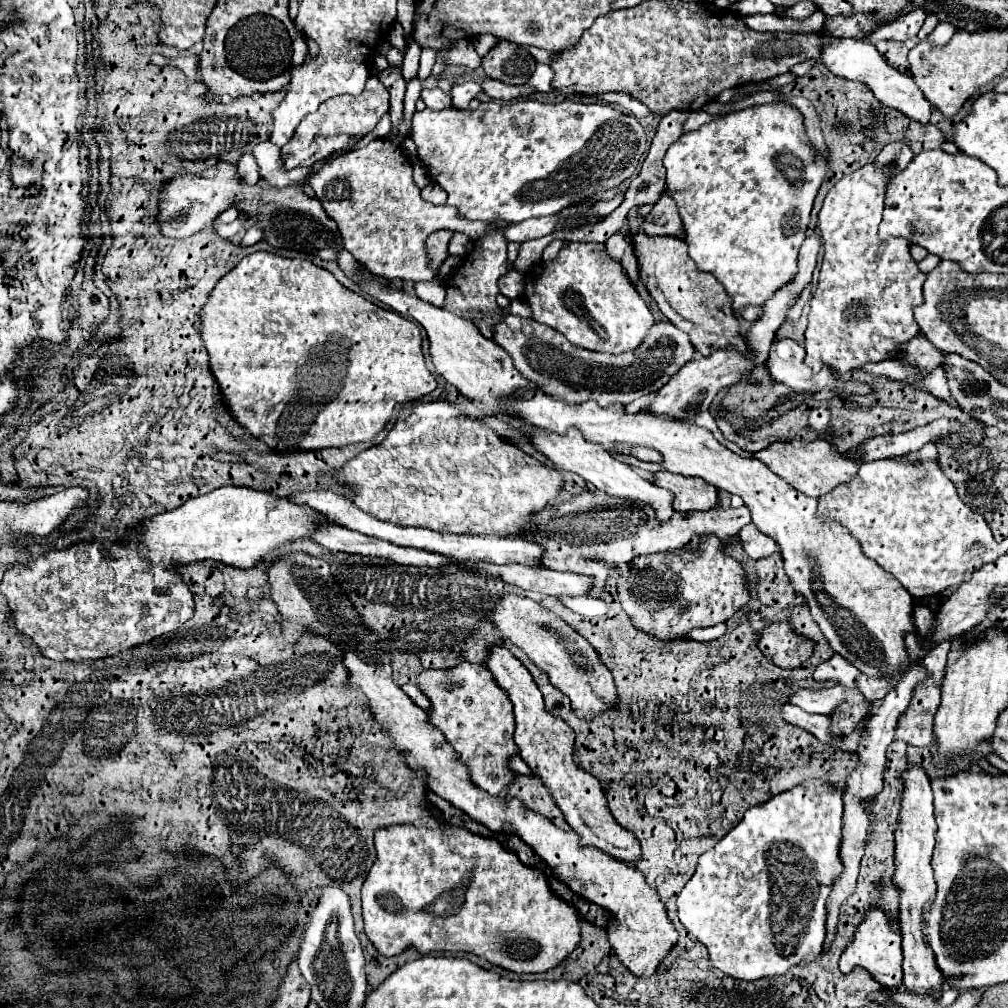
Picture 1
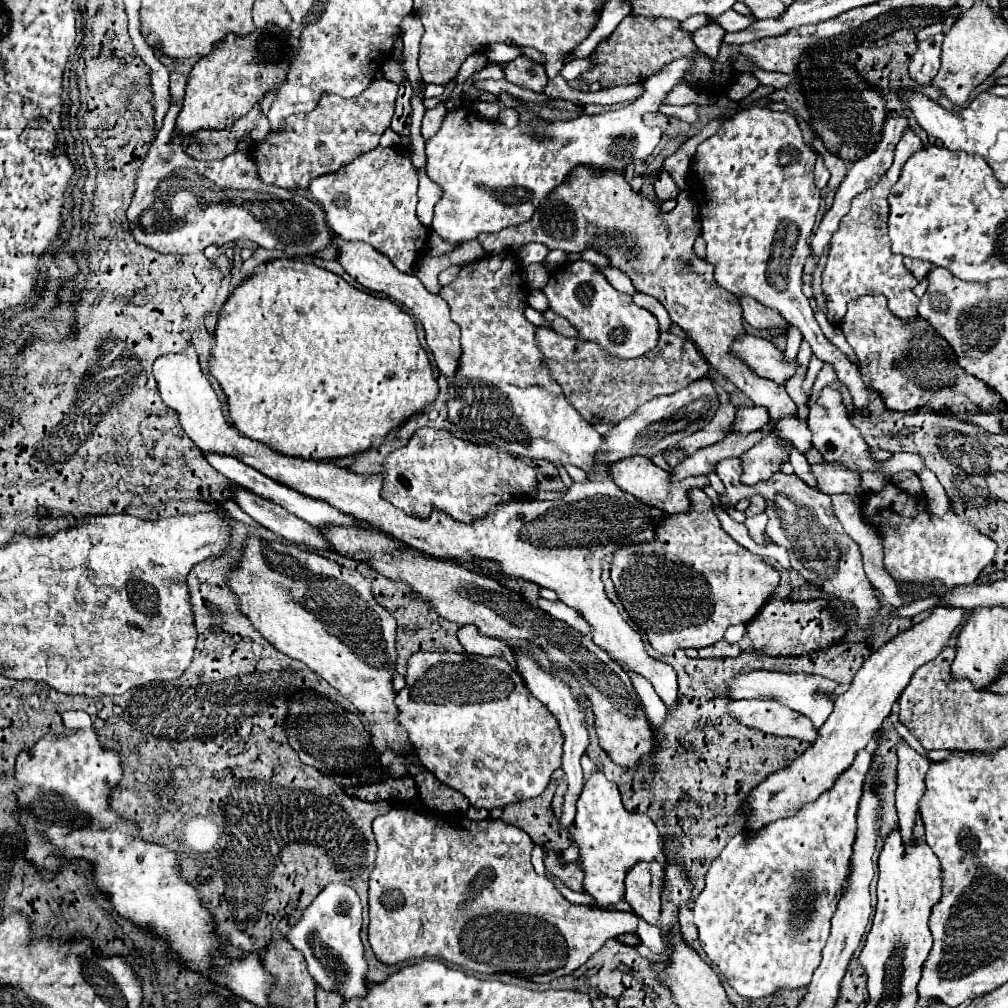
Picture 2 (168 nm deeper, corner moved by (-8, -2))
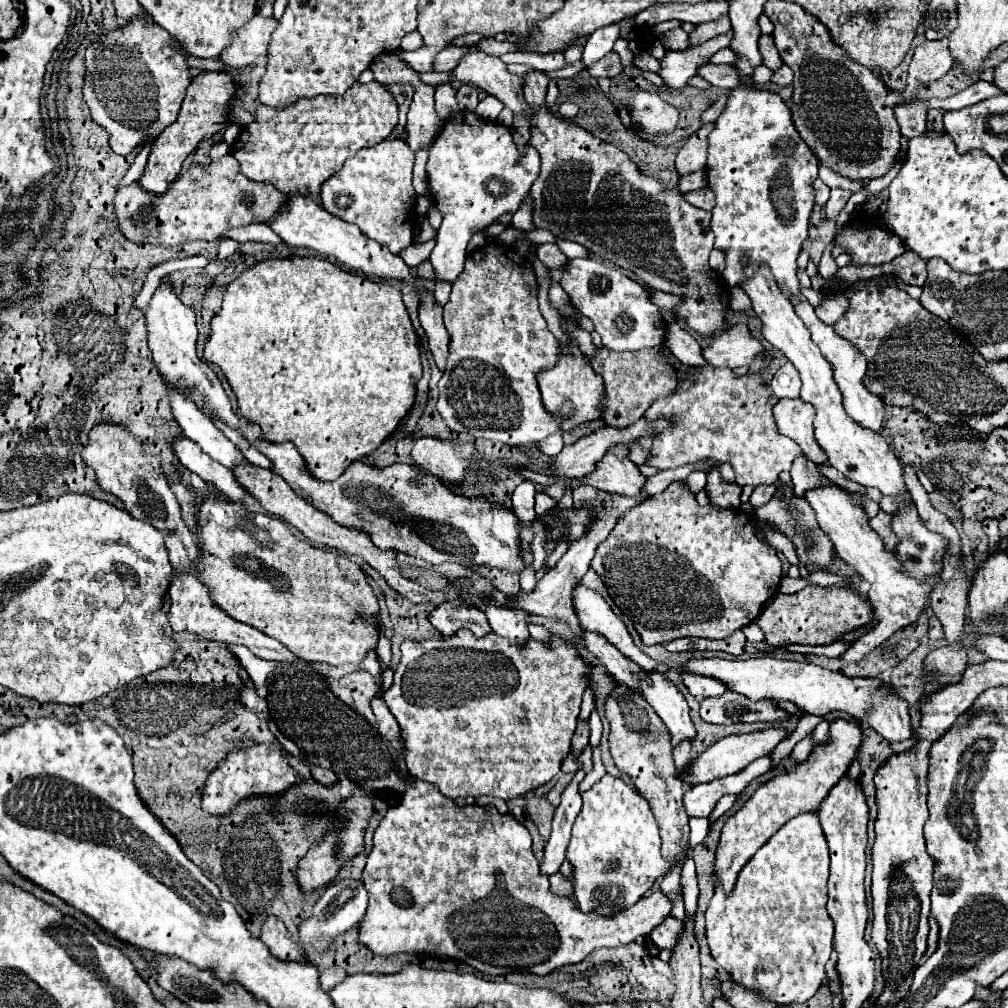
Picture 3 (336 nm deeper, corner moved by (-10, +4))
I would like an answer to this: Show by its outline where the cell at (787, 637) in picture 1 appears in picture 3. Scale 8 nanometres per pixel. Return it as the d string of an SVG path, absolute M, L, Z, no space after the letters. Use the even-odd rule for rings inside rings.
M805 587L799 593L783 595L775 593L773 599L767 601L763 613L755 621L769 645L781 647L785 643L801 643L801 645L827 645L839 635L845 635L847 631L855 631L863 625L867 625L873 619L873 607L867 597L859 595L851 587Z

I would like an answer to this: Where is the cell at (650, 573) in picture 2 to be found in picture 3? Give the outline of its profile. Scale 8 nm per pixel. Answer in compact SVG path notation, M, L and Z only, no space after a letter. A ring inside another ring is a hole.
M681 481L627 511L597 547L591 567L603 579L613 603L631 619L645 645L659 645L679 637L725 639L759 617L781 581L777 551L759 539L755 519L743 509L699 507L695 495Z

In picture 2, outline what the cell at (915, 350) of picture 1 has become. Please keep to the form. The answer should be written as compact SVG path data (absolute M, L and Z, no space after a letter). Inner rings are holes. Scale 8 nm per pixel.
M865 295L847 305L841 331L847 343L855 349L861 363L861 373L869 379L871 387L883 397L885 405L895 411L909 411L917 407L951 409L951 411L993 411L1003 409L1005 401L985 385L985 381L965 373L953 361L953 351L937 335L937 331L923 319L905 323L897 321L887 309L881 295Z

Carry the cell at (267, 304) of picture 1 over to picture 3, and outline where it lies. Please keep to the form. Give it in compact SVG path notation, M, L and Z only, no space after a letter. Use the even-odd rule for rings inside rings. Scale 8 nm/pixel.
M290 256L285 259L265 259L241 273L233 283L229 283L225 295L223 295L223 307L211 321L211 335L205 343L203 357L209 363L215 363L225 373L237 403L239 403L239 415L247 419L249 423L255 423L261 427L261 437L271 443L285 443L291 441L299 449L305 467L309 475L313 475L319 481L333 481L337 479L353 461L363 459L377 451L377 447L397 429L399 421L409 413L409 409L415 403L417 393L417 381L421 379L421 357L417 347L417 333L411 325L411 319L407 315L407 309L401 301L401 289L391 287L389 283L377 283L371 279L365 279L361 275L349 273L341 269L339 265L319 259L319 257Z

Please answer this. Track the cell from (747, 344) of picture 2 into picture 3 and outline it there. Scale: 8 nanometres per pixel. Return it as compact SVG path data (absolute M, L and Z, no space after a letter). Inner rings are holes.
M733 325L731 329L715 335L711 345L703 349L703 357L715 367L743 367L751 365L755 357L763 355L763 345L749 333L747 325Z

